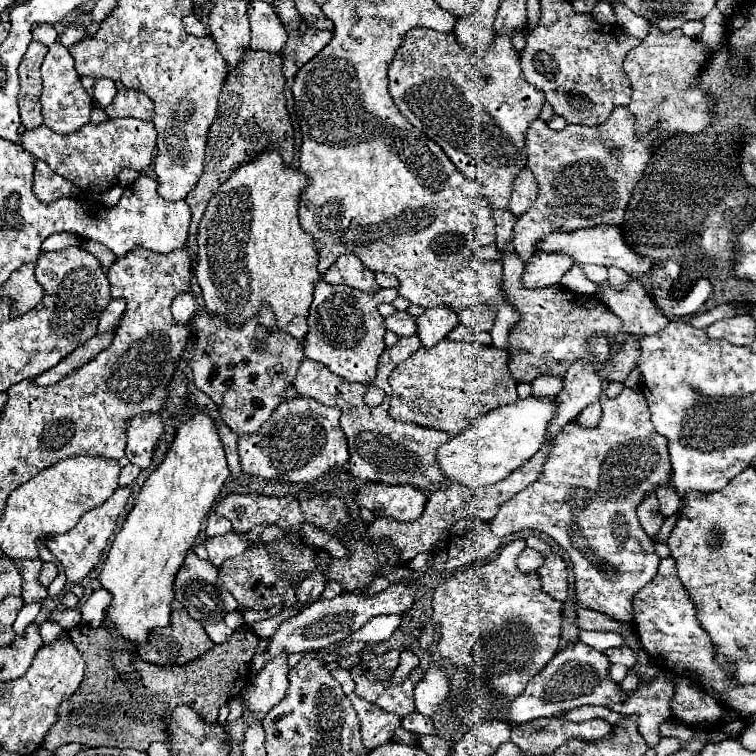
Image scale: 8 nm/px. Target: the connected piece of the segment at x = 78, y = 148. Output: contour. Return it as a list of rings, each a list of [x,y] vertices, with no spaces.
[[[115,118],[101,124],[87,124],[69,136],[55,134],[47,126],[39,126],[35,130],[25,130],[21,134],[21,144],[35,158],[47,162],[53,172],[71,180],[83,192],[103,194],[117,182],[119,170],[133,168],[137,172],[143,172],[151,164],[155,128],[153,122],[143,122],[137,118]]]

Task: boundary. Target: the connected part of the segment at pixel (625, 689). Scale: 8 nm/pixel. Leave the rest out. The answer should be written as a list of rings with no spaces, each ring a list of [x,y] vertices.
[[[631,668],[629,674],[627,674],[627,678],[619,686],[621,686],[621,692],[623,694],[633,694],[633,690],[637,690],[637,684],[639,684],[639,678],[637,678],[637,674]]]

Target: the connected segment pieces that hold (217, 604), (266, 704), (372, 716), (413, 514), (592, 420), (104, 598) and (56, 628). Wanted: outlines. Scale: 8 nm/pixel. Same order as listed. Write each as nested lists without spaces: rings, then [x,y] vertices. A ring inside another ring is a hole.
[[[189,550],[181,570],[177,572],[173,590],[175,590],[175,600],[179,600],[183,604],[183,608],[189,612],[189,616],[193,620],[199,620],[201,624],[221,622],[227,612],[237,608],[233,594],[229,594],[227,590],[221,590],[217,586],[217,568],[209,560],[201,560],[193,550]]]
[[[277,656],[273,658],[265,670],[261,670],[249,686],[241,690],[245,696],[249,710],[257,714],[257,718],[263,718],[281,698],[285,696],[285,690],[289,688],[287,682],[287,656]]]
[[[351,692],[347,698],[361,720],[361,736],[367,750],[373,750],[393,738],[395,730],[401,726],[401,718],[397,714],[383,712],[375,704],[369,704],[367,700],[359,698],[355,692]]]
[[[371,482],[357,490],[355,500],[375,516],[391,516],[399,522],[413,522],[421,516],[427,496],[413,486],[391,486]]]
[[[591,404],[591,406],[584,408],[574,421],[581,428],[591,428],[591,426],[597,426],[599,420],[601,420],[601,406]]]
[[[104,588],[95,590],[80,609],[82,624],[99,628],[105,618],[106,604],[110,604],[111,600],[112,595]]]
[[[45,620],[41,626],[39,626],[39,634],[41,634],[41,640],[43,644],[53,644],[55,640],[59,640],[59,636],[63,634],[63,628],[53,622],[53,620]]]

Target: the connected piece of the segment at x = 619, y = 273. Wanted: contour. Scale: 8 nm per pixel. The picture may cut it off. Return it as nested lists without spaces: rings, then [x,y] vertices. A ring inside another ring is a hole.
[[[613,266],[609,268],[609,284],[615,286],[617,290],[621,290],[629,280],[631,280],[629,274],[625,274],[621,268],[613,268]]]

